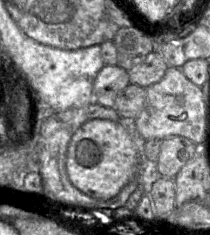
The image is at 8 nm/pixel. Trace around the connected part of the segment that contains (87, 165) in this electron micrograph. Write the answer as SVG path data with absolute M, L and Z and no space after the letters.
M89 120L73 133L67 148L66 170L78 190L99 200L115 197L136 176L139 185L139 155L125 128L111 120Z

